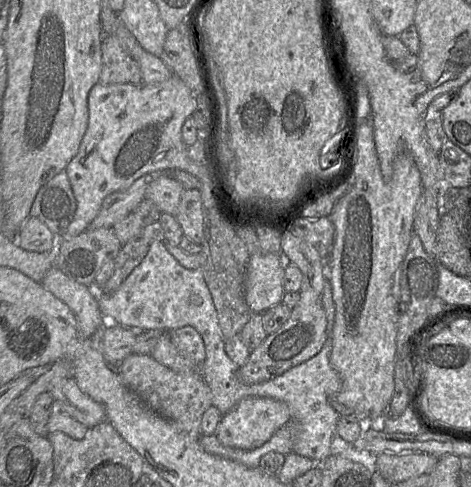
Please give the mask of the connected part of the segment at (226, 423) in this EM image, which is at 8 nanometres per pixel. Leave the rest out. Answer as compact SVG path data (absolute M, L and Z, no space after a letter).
M247 397L222 415L215 434L224 446L251 450L266 443L276 431L286 426L290 420L291 413L284 402L267 397Z

